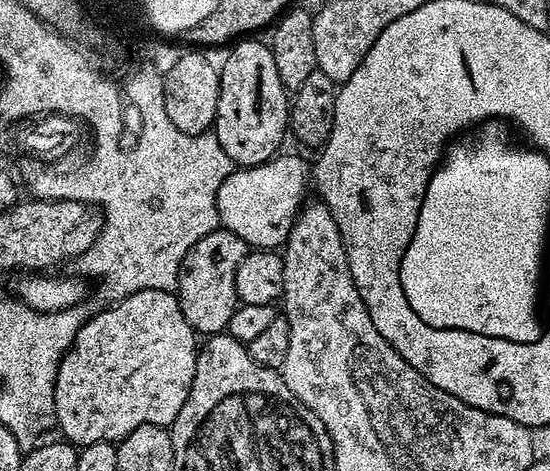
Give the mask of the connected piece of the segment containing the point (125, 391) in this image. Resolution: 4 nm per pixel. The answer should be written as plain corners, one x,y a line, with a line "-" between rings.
137,290
124,300
114,301
104,312
96,311
77,330
71,349
61,358
55,383
55,423
64,441
76,446
124,440
137,426
170,426
181,414
189,386
193,386
197,333
185,322
179,298
165,290

